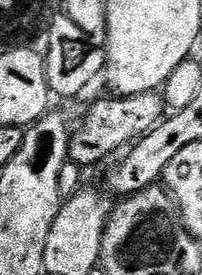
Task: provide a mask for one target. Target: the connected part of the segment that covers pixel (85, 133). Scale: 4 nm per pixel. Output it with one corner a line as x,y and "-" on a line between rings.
150,90
137,96
110,96
99,98
87,110
87,115
71,131
71,143
67,149
70,161
81,168
106,163
110,154
118,155
143,138
165,117
165,101
162,93

